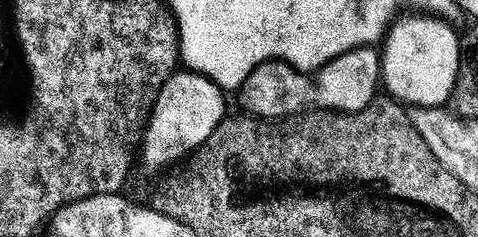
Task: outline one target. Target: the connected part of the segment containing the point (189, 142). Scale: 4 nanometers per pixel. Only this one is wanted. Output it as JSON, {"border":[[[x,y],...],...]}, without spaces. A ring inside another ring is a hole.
{"border":[[[188,70],[174,72],[172,78],[163,86],[153,107],[153,115],[150,116],[143,133],[140,163],[142,160],[153,174],[180,165],[181,160],[193,149],[193,145],[209,135],[212,127],[227,119],[225,99],[226,93],[201,73]]]}

